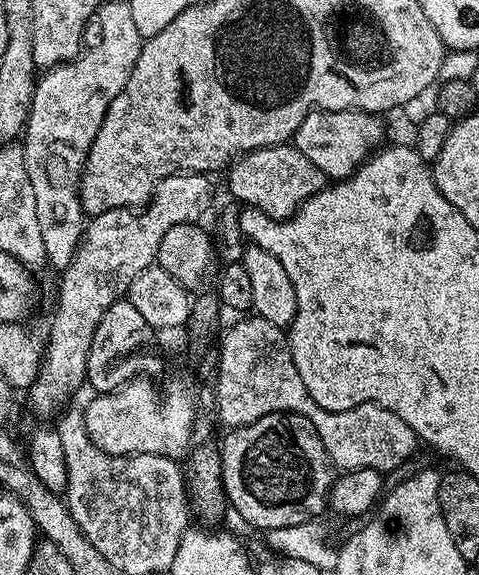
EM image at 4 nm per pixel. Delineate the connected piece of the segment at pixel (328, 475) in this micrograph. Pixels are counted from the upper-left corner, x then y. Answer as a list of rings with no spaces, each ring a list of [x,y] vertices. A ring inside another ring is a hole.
[[[291,413],[267,415],[244,427],[231,428],[227,434],[219,448],[224,494],[228,497],[231,510],[236,510],[250,526],[264,531],[321,518],[320,514],[328,507],[334,468],[332,458],[326,453],[326,445],[322,445],[322,437],[318,437],[318,429],[314,429],[306,417]]]

